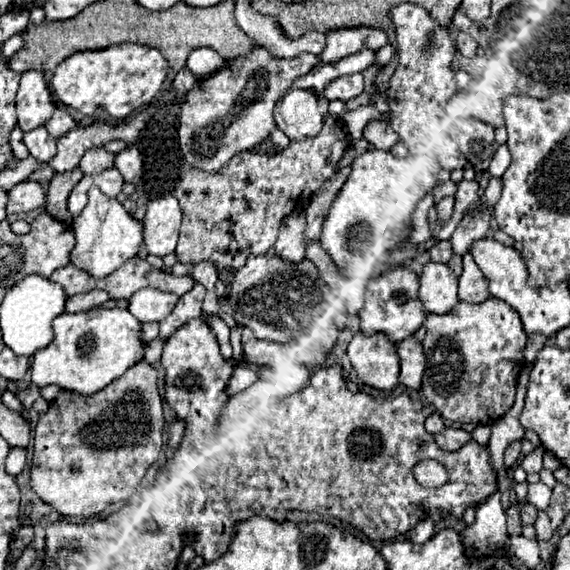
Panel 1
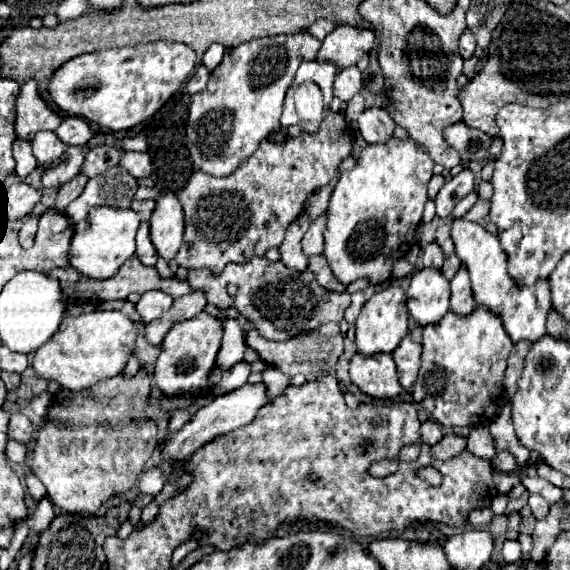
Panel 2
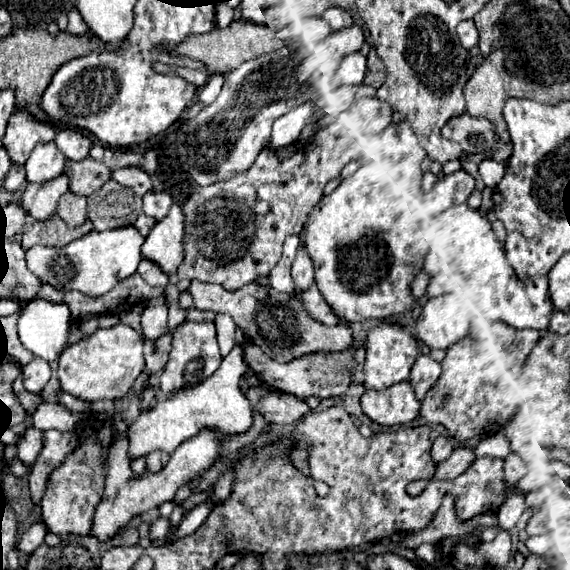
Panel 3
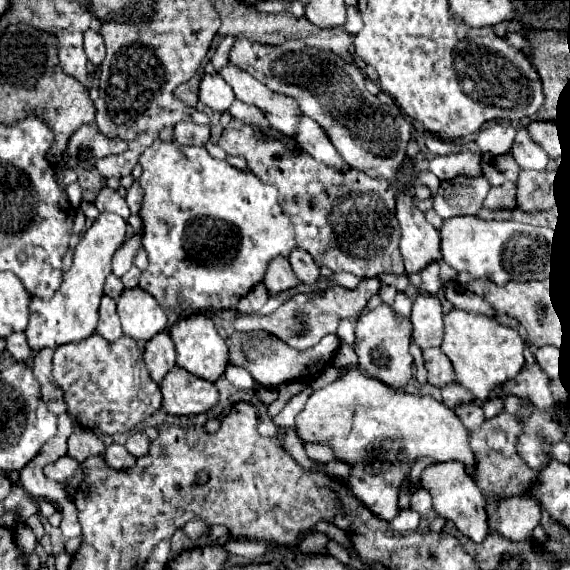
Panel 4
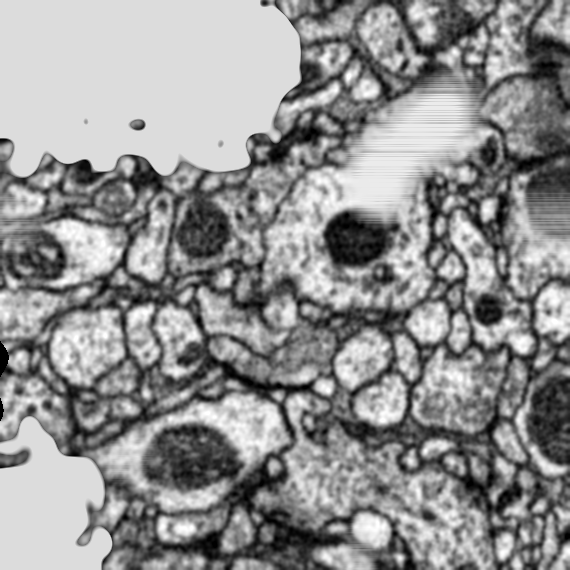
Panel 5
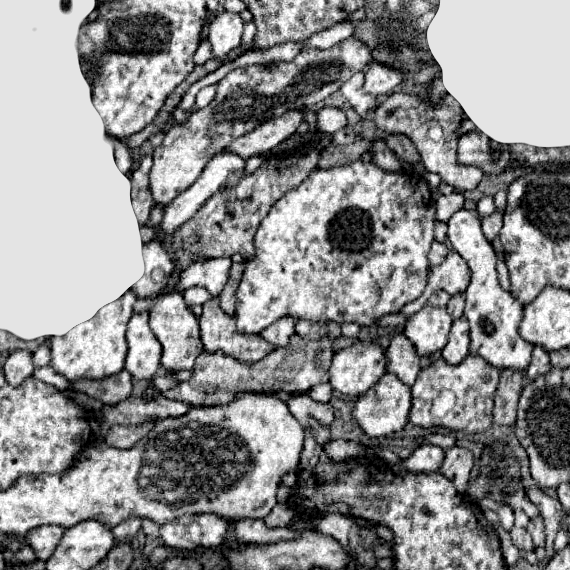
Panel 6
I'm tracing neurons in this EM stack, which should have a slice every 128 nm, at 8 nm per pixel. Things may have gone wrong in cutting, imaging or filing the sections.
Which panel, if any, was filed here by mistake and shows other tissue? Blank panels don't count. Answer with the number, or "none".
none

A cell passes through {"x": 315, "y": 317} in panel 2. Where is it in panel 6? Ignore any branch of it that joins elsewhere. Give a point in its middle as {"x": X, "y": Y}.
{"x": 218, "y": 330}

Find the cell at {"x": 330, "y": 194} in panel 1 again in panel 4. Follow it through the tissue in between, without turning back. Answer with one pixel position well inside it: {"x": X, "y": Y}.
{"x": 279, "y": 277}

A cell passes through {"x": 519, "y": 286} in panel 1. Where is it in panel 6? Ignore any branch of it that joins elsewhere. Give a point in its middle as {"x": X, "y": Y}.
{"x": 494, "y": 315}

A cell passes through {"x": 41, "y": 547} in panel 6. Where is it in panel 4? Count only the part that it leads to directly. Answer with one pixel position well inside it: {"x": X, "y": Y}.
{"x": 516, "y": 518}

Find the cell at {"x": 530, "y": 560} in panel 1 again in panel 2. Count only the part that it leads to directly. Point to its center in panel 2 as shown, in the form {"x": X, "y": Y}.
{"x": 511, "y": 552}

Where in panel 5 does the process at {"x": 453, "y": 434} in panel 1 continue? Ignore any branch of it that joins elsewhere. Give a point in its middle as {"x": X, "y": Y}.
{"x": 455, "y": 462}

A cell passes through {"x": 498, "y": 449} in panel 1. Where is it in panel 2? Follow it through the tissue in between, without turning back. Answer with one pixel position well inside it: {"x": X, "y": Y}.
{"x": 503, "y": 431}

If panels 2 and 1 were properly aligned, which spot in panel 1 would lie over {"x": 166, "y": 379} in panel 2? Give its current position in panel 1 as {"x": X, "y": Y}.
{"x": 166, "y": 386}

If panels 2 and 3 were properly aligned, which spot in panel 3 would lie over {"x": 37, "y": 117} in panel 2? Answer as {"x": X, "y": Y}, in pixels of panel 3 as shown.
{"x": 40, "y": 122}

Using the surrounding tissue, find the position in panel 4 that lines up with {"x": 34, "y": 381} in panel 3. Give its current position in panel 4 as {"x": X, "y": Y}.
{"x": 549, "y": 369}

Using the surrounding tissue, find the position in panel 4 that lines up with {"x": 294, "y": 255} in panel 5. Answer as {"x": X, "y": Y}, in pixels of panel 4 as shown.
{"x": 275, "y": 255}

